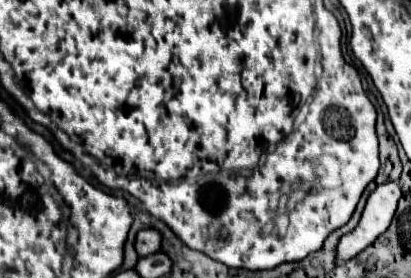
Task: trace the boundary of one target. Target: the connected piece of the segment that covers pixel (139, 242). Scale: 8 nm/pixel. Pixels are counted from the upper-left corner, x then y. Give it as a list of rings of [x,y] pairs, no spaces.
[[[142,229],[138,235],[136,235],[136,253],[140,257],[146,257],[146,255],[152,255],[158,251],[158,231],[150,231],[150,229]]]

